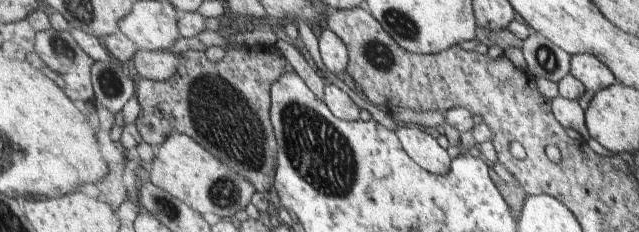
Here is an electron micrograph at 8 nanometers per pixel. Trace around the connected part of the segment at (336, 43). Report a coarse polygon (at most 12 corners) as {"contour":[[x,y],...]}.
{"contour":[[327,28],[318,38],[322,62],[335,75],[347,71],[350,52]]}

